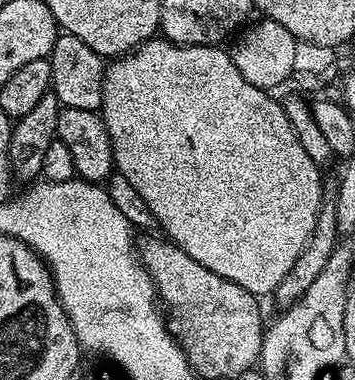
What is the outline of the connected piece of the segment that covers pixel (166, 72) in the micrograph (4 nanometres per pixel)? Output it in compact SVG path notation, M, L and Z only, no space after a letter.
M162 36L150 38L130 54L108 61L103 71L101 113L109 132L117 173L125 176L125 180L137 188L137 193L145 199L145 204L149 204L153 216L157 216L159 230L170 241L193 256L197 264L205 264L209 272L217 272L217 276L225 276L225 280L233 280L233 284L241 284L241 288L256 296L274 295L277 284L289 276L289 268L297 264L297 256L301 256L305 244L313 236L319 210L324 204L325 179L319 175L322 174L321 167L309 160L305 148L301 148L301 140L297 140L297 132L293 132L293 124L289 124L289 116L285 116L280 99L270 98L271 96L268 91L254 87L241 76L226 49L223 51L219 46L178 46Z

